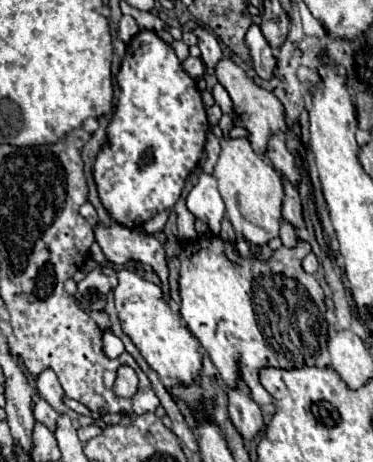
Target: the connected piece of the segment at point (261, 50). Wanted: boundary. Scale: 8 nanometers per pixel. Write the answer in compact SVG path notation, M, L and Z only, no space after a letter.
M251 24L251 28L245 34L245 42L251 50L251 60L253 60L253 68L259 74L259 78L263 80L271 80L273 72L275 72L275 58L271 52L269 42L265 40L261 28L257 24Z

